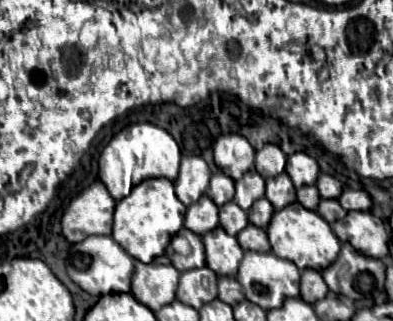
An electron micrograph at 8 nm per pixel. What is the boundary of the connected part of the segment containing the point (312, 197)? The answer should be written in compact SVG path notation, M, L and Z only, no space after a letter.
M301 186L297 190L297 202L303 204L307 210L317 210L321 198L319 198L319 190L315 186Z

